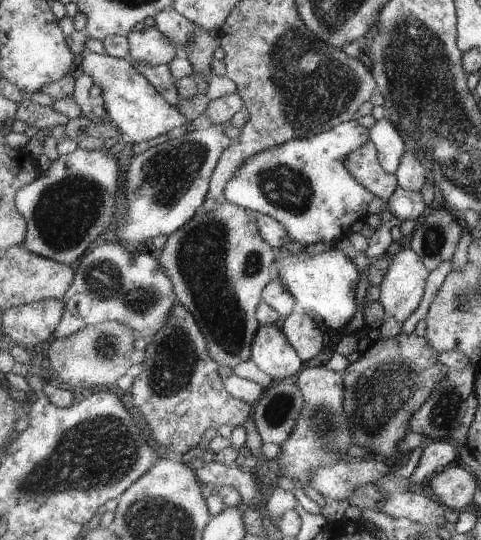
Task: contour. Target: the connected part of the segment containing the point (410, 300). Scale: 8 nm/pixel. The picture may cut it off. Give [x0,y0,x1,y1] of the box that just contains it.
[379,246,430,324]

